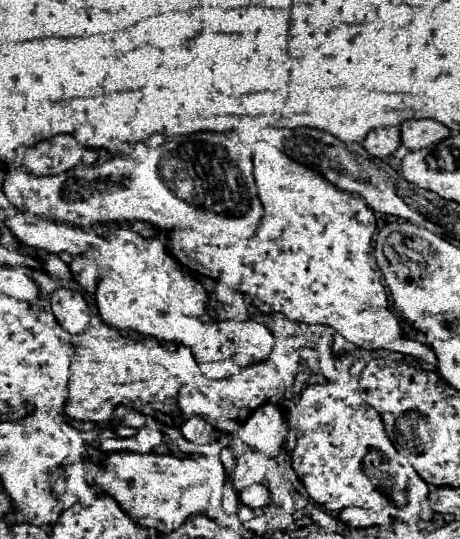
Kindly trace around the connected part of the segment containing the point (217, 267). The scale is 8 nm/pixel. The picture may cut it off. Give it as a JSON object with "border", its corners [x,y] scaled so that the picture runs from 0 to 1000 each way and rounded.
{"border":[[[596,269],[591,282],[552,288],[548,325],[561,351],[561,369],[574,384],[574,399],[535,455],[526,455],[526,443],[513,447],[509,436],[435,443],[435,436],[426,432],[383,425],[361,429],[361,466],[391,481],[400,492],[426,492],[430,506],[465,521],[483,521],[513,540],[526,540],[541,562],[565,577],[600,577],[622,584],[630,596],[652,596],[670,603],[709,603],[774,644],[861,651],[943,677],[948,662],[930,640],[870,622],[865,592],[843,573],[839,536],[813,518],[813,503],[804,499],[796,477],[800,451],[813,429],[813,395],[796,380],[796,373],[778,362],[739,354],[730,343],[713,340],[702,325],[648,299],[635,299]]]}

